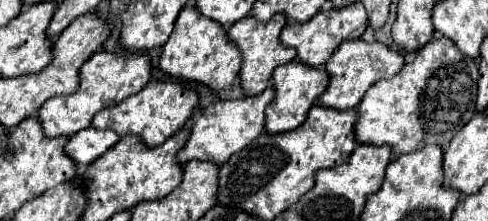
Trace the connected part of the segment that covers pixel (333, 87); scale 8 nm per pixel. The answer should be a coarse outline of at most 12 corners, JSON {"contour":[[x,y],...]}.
{"contour":[[364,39],[344,41],[326,63],[316,105],[354,109],[404,65],[400,53]]}

